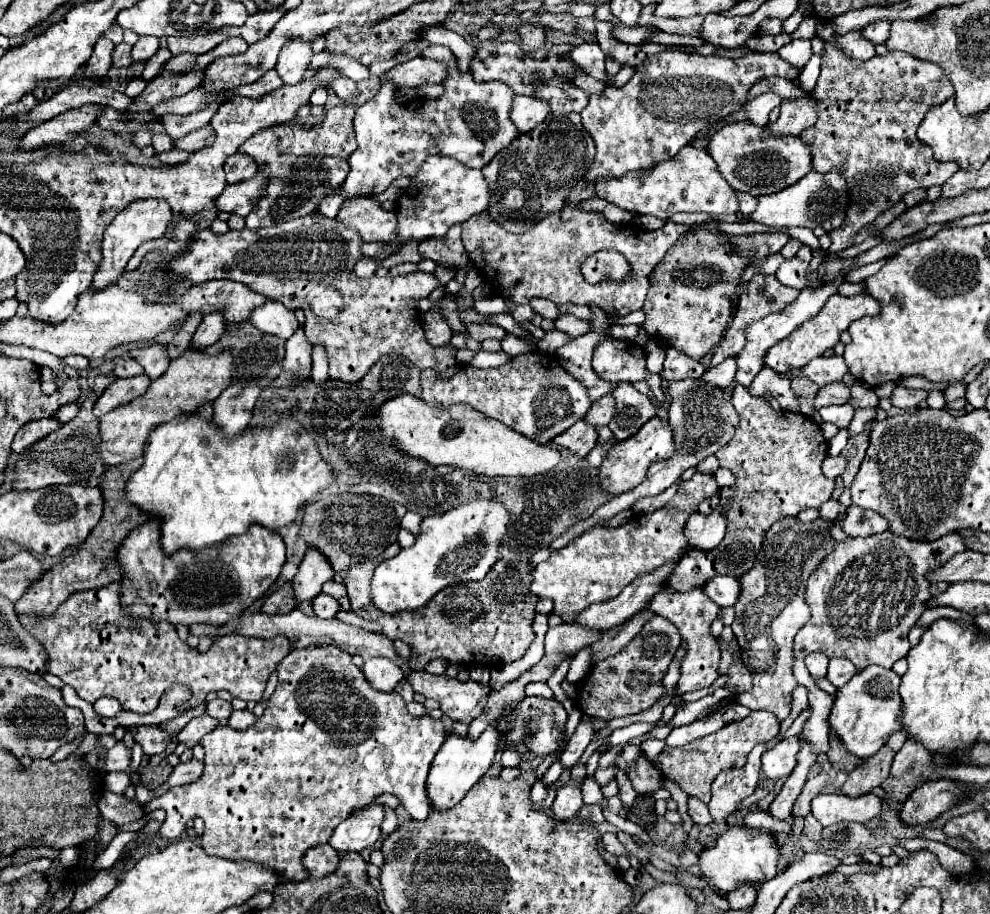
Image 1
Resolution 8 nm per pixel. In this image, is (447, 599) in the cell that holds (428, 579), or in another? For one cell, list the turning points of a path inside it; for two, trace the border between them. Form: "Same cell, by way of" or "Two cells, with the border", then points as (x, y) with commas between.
Two cells, with the border (385, 612), (395, 614), (399, 611), (411, 612), (422, 610), (445, 587), (461, 584), (462, 582), (483, 580), (485, 575), (491, 570), (491, 567)

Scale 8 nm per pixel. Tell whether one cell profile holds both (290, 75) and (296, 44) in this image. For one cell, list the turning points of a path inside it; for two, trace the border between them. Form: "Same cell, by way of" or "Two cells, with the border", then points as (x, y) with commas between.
Same cell, by way of (292, 75)

